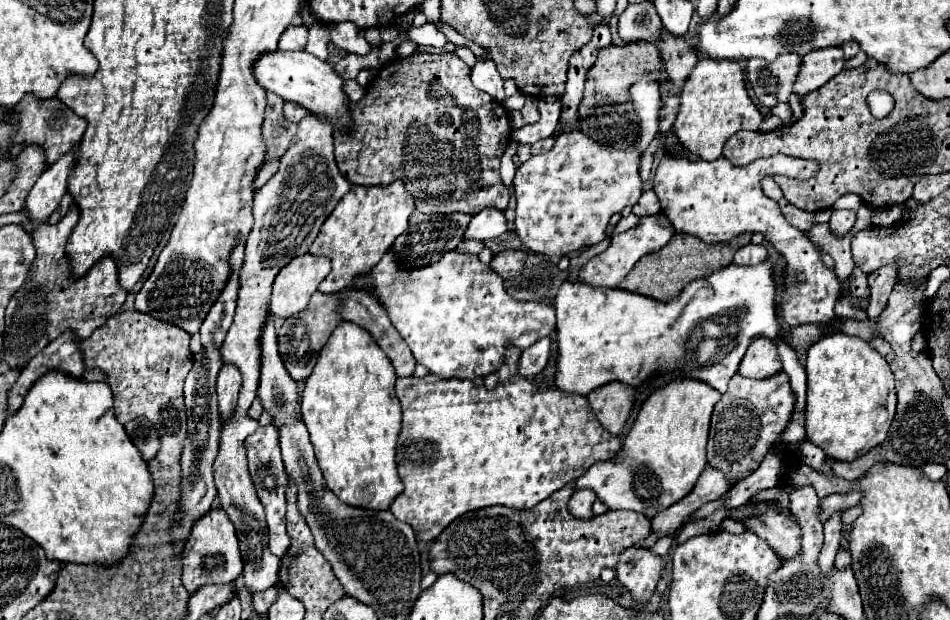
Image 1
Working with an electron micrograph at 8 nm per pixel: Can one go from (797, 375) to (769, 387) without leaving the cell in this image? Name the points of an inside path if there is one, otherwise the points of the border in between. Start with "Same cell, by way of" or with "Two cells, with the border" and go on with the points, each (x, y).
Two cells, with the border (783, 371), (790, 377), (790, 382), (797, 398), (795, 415), (787, 431), (783, 433), (783, 444)

